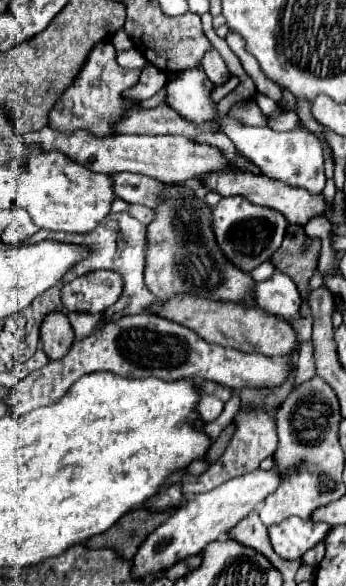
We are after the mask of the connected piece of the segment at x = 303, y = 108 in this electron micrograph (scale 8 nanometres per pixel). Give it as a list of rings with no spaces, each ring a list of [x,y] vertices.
[[[297,100],[297,114],[299,114],[299,120],[311,130],[311,132],[315,132],[319,138],[323,138],[323,134],[321,134],[321,128],[319,128],[319,124],[311,118],[311,112],[309,112],[309,104],[305,102],[305,100]]]

